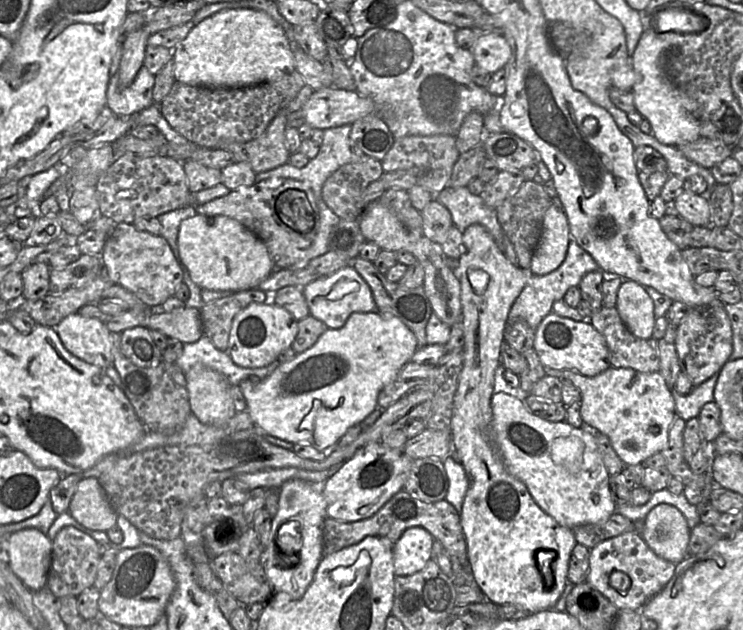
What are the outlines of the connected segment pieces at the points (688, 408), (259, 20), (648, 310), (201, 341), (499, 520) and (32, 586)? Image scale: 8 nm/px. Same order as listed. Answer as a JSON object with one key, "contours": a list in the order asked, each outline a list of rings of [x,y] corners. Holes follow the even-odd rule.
{"contours":[[[[719,372],[704,383],[694,387],[687,395],[681,395],[675,389],[672,389],[676,416],[685,421],[691,418],[698,418],[702,407],[706,403],[714,401],[714,389],[718,375]]],[[[223,9],[194,25],[188,35],[172,49],[176,82],[211,88],[241,88],[272,81],[295,70],[291,45],[282,27],[266,12],[250,9]]],[[[622,280],[616,300],[617,311],[628,328],[636,337],[652,337],[655,320],[654,304],[645,287],[633,280]]],[[[202,335],[196,342],[183,343],[181,355],[175,364],[184,374],[196,365],[208,367],[222,374],[230,385],[238,385],[251,375],[263,380],[280,365],[279,361],[275,360],[262,368],[240,367],[233,362],[227,351],[217,349],[206,335]]],[[[471,224],[462,231],[462,253],[455,263],[455,273],[461,287],[461,321],[464,329],[463,363],[453,401],[451,418],[452,457],[459,461],[469,478],[460,515],[466,542],[467,558],[473,577],[486,600],[496,604],[511,604],[529,613],[551,610],[567,585],[571,552],[577,544],[571,528],[561,526],[533,500],[526,486],[511,475],[501,457],[491,431],[491,397],[494,376],[500,364],[500,347],[508,323],[508,314],[528,279],[534,274],[512,264],[497,247],[492,235],[481,224]],[[539,556],[551,560],[553,586],[546,589],[546,581],[539,570]]],[[[35,528],[12,532],[2,541],[11,570],[32,592],[46,586],[51,549],[52,540]]]]}

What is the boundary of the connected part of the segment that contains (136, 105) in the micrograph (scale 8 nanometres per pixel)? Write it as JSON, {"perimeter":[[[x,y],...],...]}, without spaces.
{"perimeter":[[[142,66],[132,84],[125,89],[120,89],[118,71],[109,78],[106,91],[106,106],[115,116],[131,116],[136,114],[154,104],[152,98],[154,83],[155,76],[151,74],[146,67]]]}

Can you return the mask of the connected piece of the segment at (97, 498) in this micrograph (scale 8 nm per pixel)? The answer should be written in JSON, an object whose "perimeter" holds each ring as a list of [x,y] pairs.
{"perimeter":[[[96,478],[81,480],[73,494],[68,512],[81,525],[107,531],[116,525],[117,513]]]}

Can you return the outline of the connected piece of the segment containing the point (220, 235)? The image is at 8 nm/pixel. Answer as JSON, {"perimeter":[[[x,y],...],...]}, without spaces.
{"perimeter":[[[197,214],[186,218],[180,224],[177,243],[191,280],[201,289],[233,293],[256,289],[274,271],[263,241],[228,216]]]}

